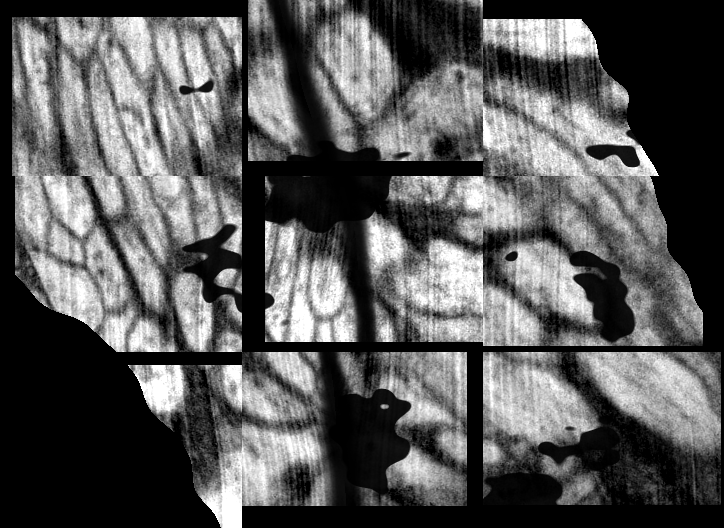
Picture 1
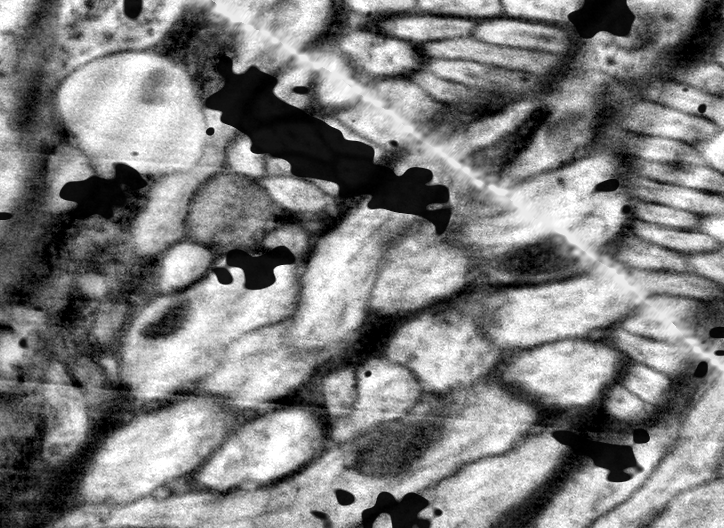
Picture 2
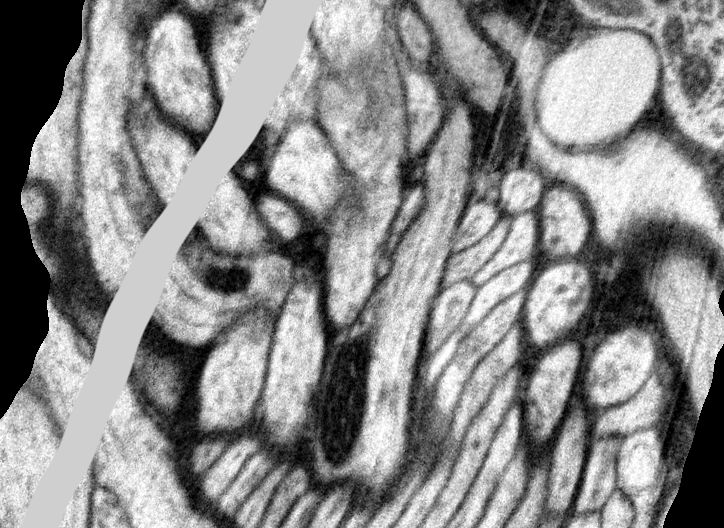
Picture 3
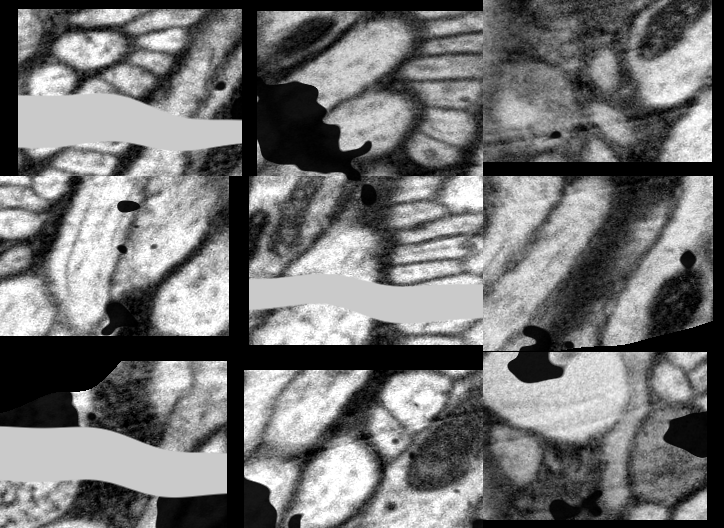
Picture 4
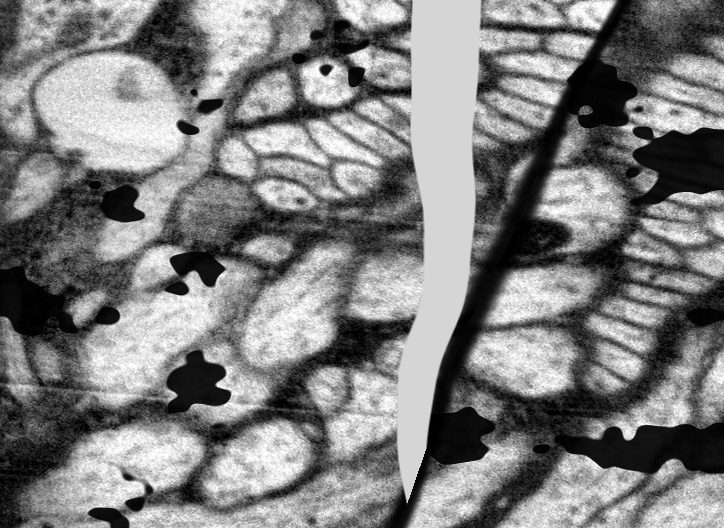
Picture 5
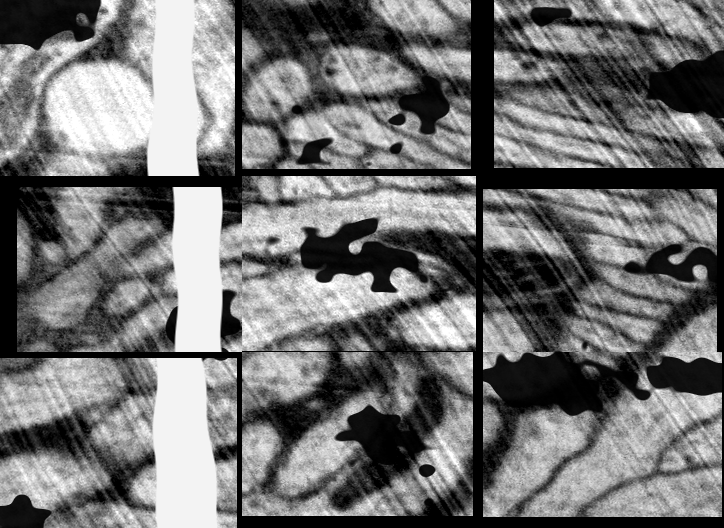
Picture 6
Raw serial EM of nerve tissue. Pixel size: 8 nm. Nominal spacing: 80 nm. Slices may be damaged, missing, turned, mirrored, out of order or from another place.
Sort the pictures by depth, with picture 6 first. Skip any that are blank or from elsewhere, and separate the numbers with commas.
6, 3, 1, 5, 2, 4

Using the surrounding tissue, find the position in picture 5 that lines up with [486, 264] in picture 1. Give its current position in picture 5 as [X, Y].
[283, 414]

